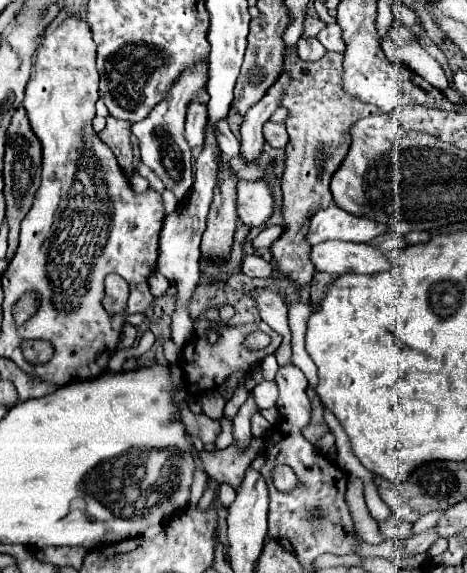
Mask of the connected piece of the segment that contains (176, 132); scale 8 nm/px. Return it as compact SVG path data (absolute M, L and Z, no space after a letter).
M201 63L193 71L187 71L169 91L169 95L139 123L131 125L131 133L139 139L141 145L141 159L147 167L155 171L155 175L163 181L163 185L173 191L177 201L181 203L187 193L191 191L193 183L193 169L191 169L191 147L185 141L183 125L185 125L185 111L191 101L191 97L203 89L203 83L207 79L207 67Z

